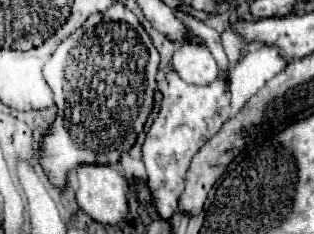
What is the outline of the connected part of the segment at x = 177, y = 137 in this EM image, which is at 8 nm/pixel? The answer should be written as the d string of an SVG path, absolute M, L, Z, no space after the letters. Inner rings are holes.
M175 70L167 72L157 88L163 96L161 108L157 112L155 122L151 124L147 138L143 142L143 162L147 168L149 190L155 198L155 206L161 218L171 218L177 210L179 196L183 192L185 172L193 154L209 140L229 118L231 110L231 92L229 92L229 72L221 74L209 86L197 86L185 82Z

